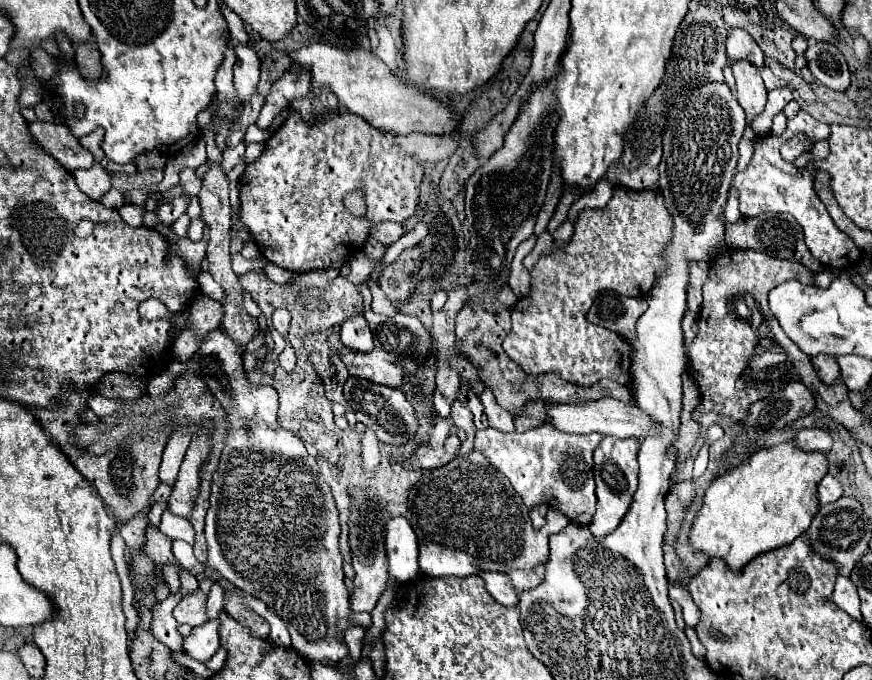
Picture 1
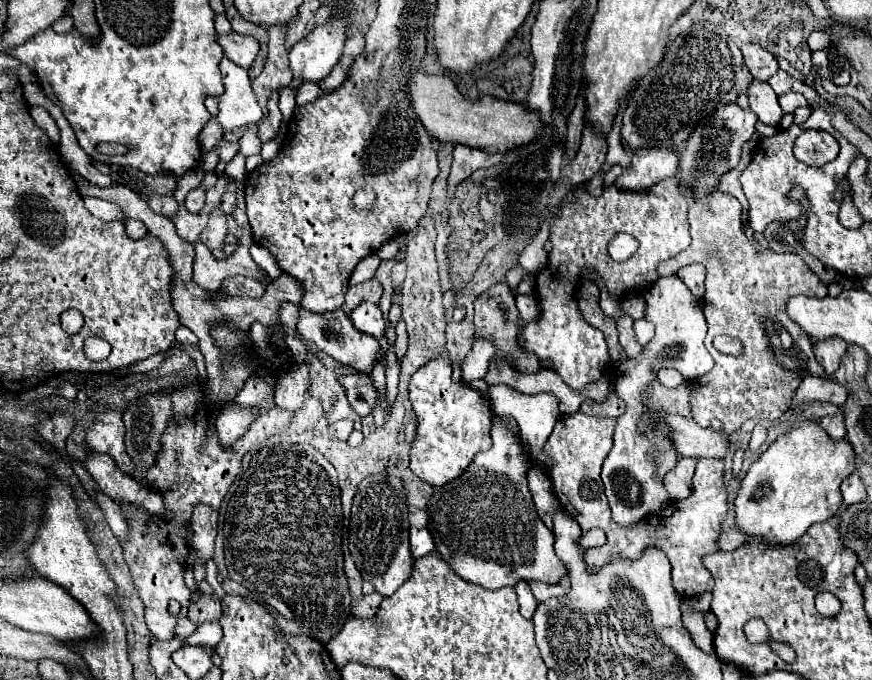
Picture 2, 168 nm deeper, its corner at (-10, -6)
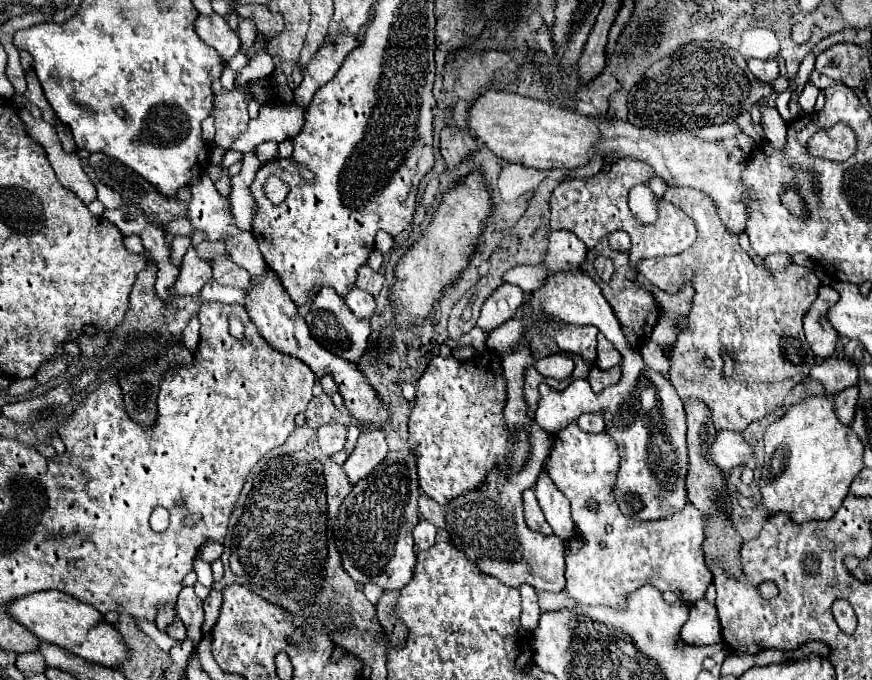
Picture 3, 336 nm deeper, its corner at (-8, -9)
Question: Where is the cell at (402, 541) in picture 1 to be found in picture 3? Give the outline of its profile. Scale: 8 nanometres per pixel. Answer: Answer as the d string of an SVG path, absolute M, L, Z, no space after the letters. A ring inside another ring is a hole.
M419 522L413 530L413 540L417 550L429 550L435 544L437 528L431 522Z

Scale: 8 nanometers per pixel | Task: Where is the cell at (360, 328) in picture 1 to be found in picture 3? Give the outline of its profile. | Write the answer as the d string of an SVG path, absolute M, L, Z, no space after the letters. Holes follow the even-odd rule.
M353 288L347 298L345 298L345 304L351 308L351 312L361 318L361 320L369 320L375 312L375 298L369 296L369 292L361 292L357 288Z

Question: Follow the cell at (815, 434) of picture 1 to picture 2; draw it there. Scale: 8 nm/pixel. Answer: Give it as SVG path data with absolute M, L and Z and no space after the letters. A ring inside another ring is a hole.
M839 411L837 415L827 415L821 417L821 427L833 437L833 439L843 439L845 437L845 421L843 421L843 413Z

